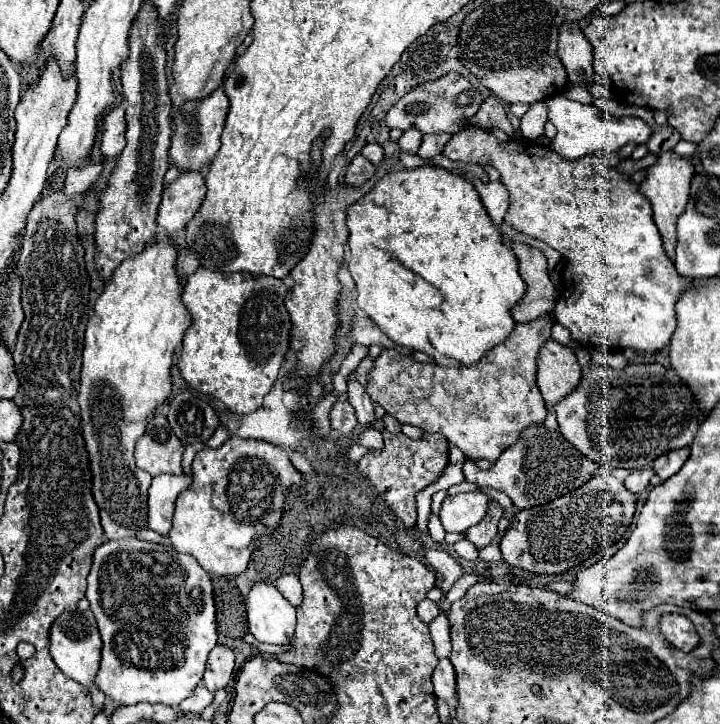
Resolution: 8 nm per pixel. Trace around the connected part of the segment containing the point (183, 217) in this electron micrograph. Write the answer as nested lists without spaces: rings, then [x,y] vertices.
[[[183,172],[175,182],[171,182],[159,206],[157,222],[165,228],[167,236],[185,230],[187,222],[193,218],[201,200],[205,196],[205,178],[201,172]]]

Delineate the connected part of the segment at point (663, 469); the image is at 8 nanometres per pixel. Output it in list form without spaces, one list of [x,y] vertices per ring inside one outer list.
[[[679,448],[677,452],[667,452],[665,456],[659,456],[659,458],[653,462],[655,474],[657,474],[661,480],[667,480],[667,478],[671,478],[673,474],[677,474],[677,472],[681,470],[681,466],[685,464],[685,460],[689,458],[687,452],[689,452],[687,448]]]

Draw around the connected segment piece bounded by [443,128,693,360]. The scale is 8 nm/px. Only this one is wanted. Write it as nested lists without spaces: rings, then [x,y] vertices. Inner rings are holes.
[[[465,128],[465,130],[457,132],[457,134],[447,142],[447,146],[445,146],[445,150],[443,150],[443,156],[451,158],[451,160],[455,160],[455,162],[463,162],[463,164],[481,164],[481,166],[483,166],[483,164],[491,164],[491,166],[495,166],[495,168],[499,170],[499,174],[501,174],[501,182],[503,182],[505,188],[509,190],[509,210],[507,210],[507,214],[505,214],[505,222],[509,222],[515,230],[519,230],[519,232],[525,234],[525,236],[533,236],[533,238],[537,238],[537,240],[543,240],[545,244],[553,246],[553,248],[563,256],[563,260],[565,260],[563,282],[565,282],[565,284],[561,284],[563,288],[561,288],[557,306],[555,306],[555,310],[553,310],[553,316],[555,316],[555,320],[557,320],[559,324],[563,324],[563,326],[571,332],[571,336],[573,336],[575,342],[579,342],[581,346],[588,347],[600,347],[605,345],[611,348],[633,348],[641,360],[643,360],[643,358],[651,358],[653,354],[657,354],[659,350],[663,350],[663,348],[669,344],[669,340],[671,340],[671,336],[673,336],[673,332],[675,332],[675,324],[677,324],[677,320],[675,320],[675,304],[677,304],[677,300],[681,298],[681,294],[693,284],[693,280],[681,276],[681,274],[677,272],[675,264],[671,262],[671,258],[665,254],[663,242],[661,242],[661,236],[659,236],[659,230],[657,230],[657,226],[655,226],[655,222],[653,222],[653,218],[651,218],[651,204],[649,204],[649,200],[639,192],[639,186],[637,186],[637,184],[629,182],[629,178],[627,178],[625,174],[621,174],[621,172],[617,172],[615,168],[609,168],[609,166],[607,166],[609,158],[607,158],[605,152],[595,152],[595,154],[589,154],[589,156],[585,156],[585,158],[581,158],[581,160],[569,162],[569,160],[561,158],[559,154],[555,154],[549,146],[535,144],[533,140],[527,140],[527,138],[511,140],[507,146],[501,148],[501,144],[499,144],[499,140],[495,138],[493,132],[481,130],[481,128]]]

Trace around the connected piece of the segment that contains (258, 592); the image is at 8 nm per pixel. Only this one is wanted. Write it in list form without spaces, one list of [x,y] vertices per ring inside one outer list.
[[[255,584],[247,598],[249,632],[267,644],[289,644],[295,632],[295,608],[273,584]]]

